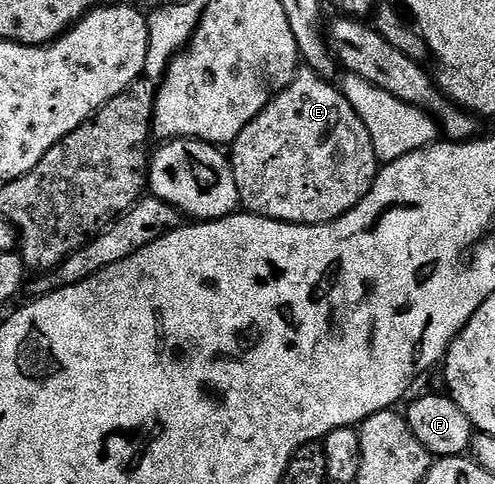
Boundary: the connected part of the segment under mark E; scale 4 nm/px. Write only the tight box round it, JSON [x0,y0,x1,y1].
[231,68,379,225]

